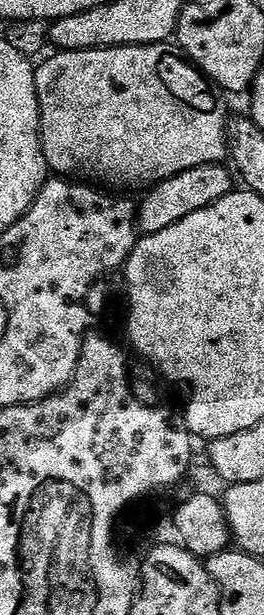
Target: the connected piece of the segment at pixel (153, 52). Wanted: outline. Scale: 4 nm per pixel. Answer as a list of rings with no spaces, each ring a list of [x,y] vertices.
[[[146,44],[145,46],[121,46],[120,48],[98,48],[97,50],[77,50],[76,52],[60,52],[56,51],[55,56],[51,56],[43,65],[39,64],[35,69],[36,78],[36,90],[37,98],[40,104],[40,130],[42,132],[43,138],[43,150],[44,157],[47,159],[47,165],[50,171],[54,173],[56,177],[59,178],[78,178],[80,181],[94,182],[96,185],[102,186],[107,190],[119,190],[115,188],[143,188],[146,189],[148,186],[154,185],[156,182],[161,180],[168,180],[173,178],[177,174],[181,174],[185,170],[190,168],[196,168],[197,166],[205,166],[206,164],[223,164],[224,161],[228,159],[229,156],[229,141],[227,139],[227,126],[229,123],[229,116],[223,113],[223,108],[219,105],[219,100],[217,97],[211,93],[211,88],[213,89],[212,81],[208,80],[194,64],[188,62],[182,55],[179,56],[163,56],[163,50],[165,50],[163,44]]]

